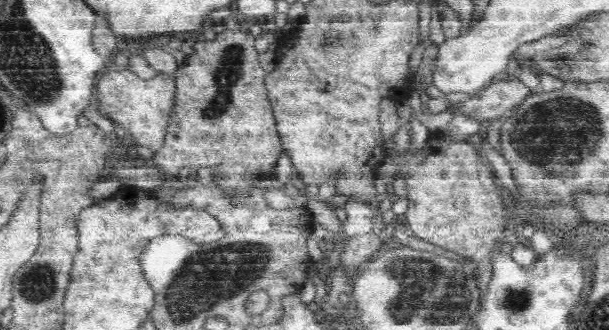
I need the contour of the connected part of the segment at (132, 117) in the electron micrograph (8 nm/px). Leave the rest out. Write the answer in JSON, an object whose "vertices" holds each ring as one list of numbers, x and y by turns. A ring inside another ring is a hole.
{"vertices":[[113,69,99,80,97,96,114,124,129,132,136,144,158,152,164,146,168,126,172,124,176,90,176,79,172,75,159,73,152,79,144,80,131,69]]}

